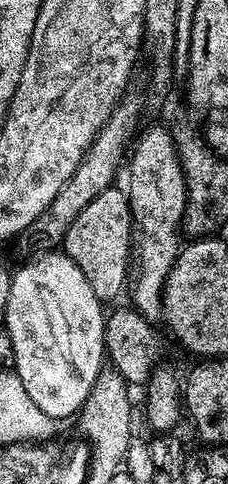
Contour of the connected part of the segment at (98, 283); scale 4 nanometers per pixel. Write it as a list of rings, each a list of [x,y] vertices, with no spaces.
[[[113,186],[106,189],[102,194],[96,196],[92,202],[89,202],[88,206],[84,210],[80,211],[80,214],[76,215],[76,220],[72,222],[68,228],[68,232],[64,239],[64,251],[66,255],[72,258],[72,262],[76,262],[76,266],[80,266],[80,274],[84,274],[84,278],[88,278],[88,286],[92,286],[92,290],[96,294],[96,298],[103,302],[109,302],[114,300],[122,292],[122,287],[127,287],[128,277],[132,272],[132,217],[130,215],[130,202],[129,195],[122,189],[118,190],[119,187]]]

